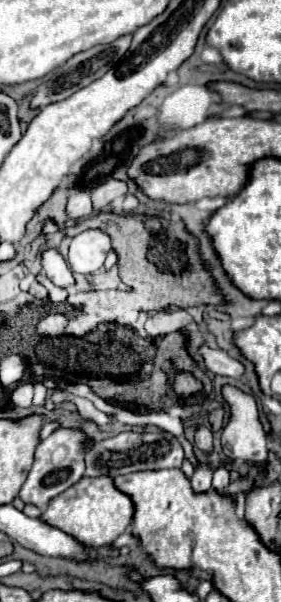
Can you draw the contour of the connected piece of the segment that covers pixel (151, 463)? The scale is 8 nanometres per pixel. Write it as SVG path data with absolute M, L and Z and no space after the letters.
M121 432L113 438L95 442L93 448L85 454L85 476L97 478L97 476L121 476L131 474L137 470L161 470L161 468L181 468L183 464L183 448L181 444L167 432Z

